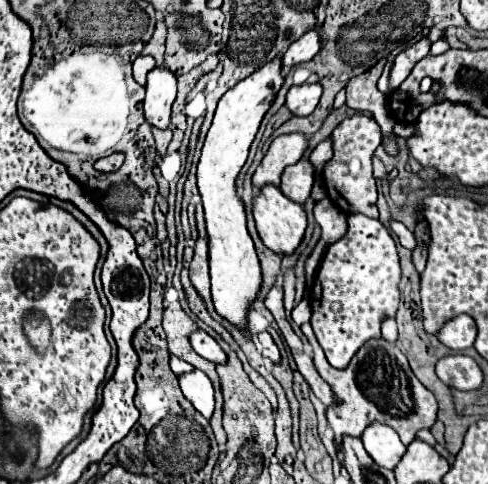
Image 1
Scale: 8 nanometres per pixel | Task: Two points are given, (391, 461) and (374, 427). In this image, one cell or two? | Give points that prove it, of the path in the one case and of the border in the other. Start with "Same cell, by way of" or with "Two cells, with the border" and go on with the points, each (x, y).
Same cell, by way of (385, 443)

